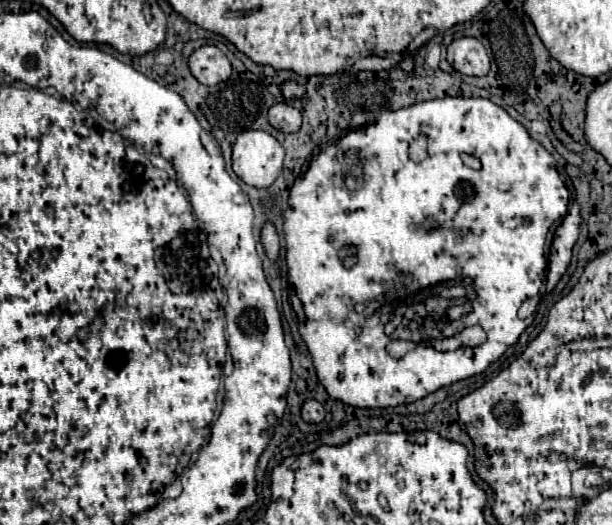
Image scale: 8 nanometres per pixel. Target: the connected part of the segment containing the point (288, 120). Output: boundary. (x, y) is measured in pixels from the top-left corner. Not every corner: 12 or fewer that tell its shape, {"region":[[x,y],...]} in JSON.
{"region":[[289,103],[269,109],[269,123],[283,133],[301,127],[301,113]]}

